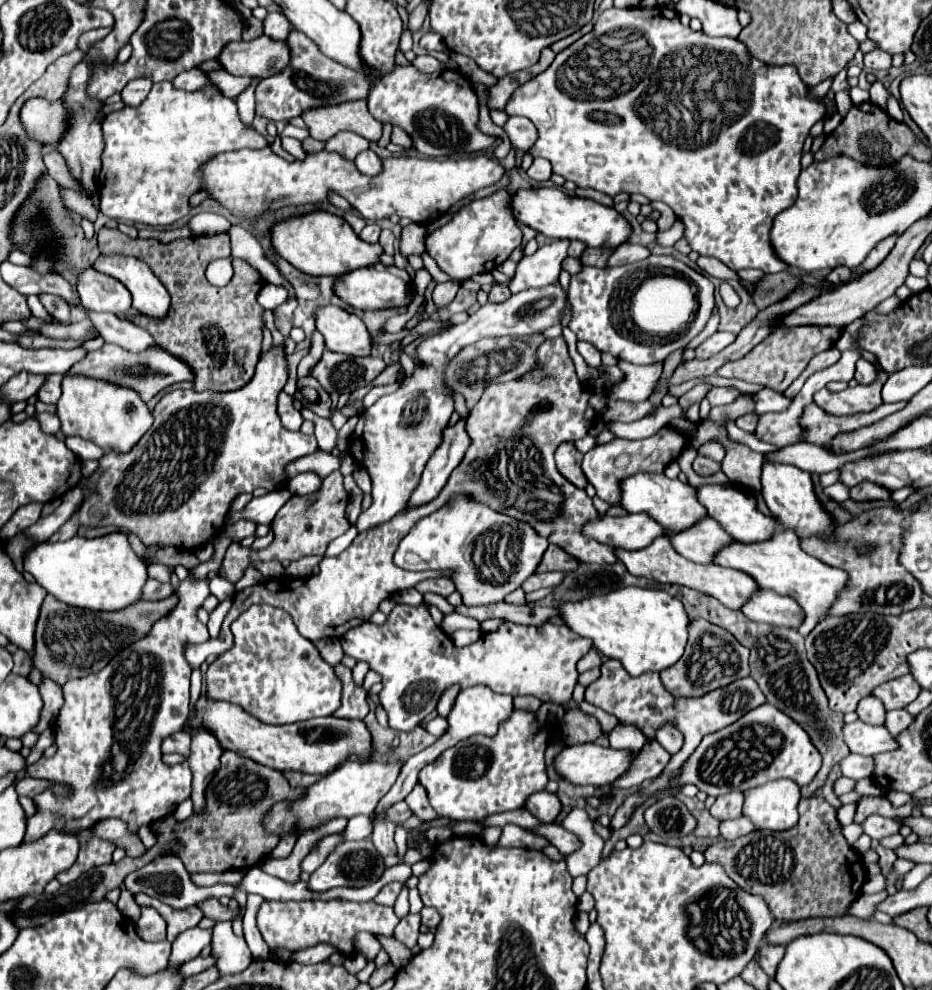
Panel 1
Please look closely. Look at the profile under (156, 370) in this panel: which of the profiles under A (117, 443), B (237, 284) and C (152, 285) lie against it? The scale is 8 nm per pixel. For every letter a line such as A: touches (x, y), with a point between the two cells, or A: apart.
A: touches (110, 382)
B: touches (179, 358)
C: apart

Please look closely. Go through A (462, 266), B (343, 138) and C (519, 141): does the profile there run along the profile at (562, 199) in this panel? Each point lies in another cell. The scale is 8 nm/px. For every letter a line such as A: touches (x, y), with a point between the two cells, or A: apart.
A: touches (511, 210)
B: apart
C: apart

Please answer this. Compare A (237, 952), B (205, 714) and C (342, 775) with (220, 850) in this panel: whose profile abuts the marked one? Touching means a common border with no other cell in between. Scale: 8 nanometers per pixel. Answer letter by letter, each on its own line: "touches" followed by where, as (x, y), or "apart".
A: apart
B: touches (259, 763)
C: touches (272, 807)

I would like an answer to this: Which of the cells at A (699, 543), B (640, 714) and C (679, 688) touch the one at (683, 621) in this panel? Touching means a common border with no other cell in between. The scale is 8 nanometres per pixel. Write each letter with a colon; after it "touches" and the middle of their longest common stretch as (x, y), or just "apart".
A: apart
B: touches (628, 671)
C: touches (683, 648)

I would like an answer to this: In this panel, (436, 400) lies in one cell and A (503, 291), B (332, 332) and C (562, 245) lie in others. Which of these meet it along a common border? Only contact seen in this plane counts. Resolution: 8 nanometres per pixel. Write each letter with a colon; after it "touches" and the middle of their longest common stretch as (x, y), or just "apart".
A: touches (500, 301)
B: apart
C: touches (535, 287)

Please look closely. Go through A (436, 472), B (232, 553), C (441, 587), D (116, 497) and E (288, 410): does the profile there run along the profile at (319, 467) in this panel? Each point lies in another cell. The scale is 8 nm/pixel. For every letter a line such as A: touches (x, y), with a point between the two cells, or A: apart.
A: apart
B: touches (332, 472)
C: apart
D: touches (295, 460)
E: apart

